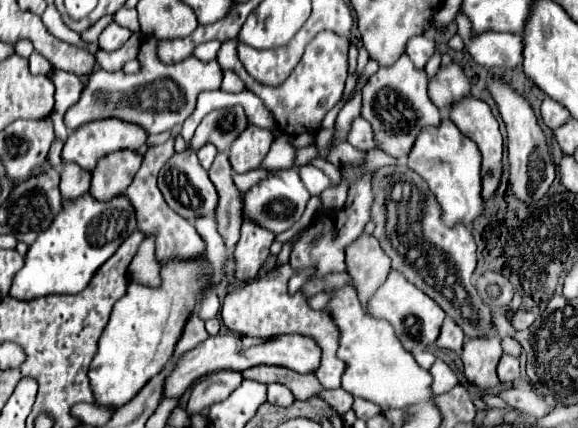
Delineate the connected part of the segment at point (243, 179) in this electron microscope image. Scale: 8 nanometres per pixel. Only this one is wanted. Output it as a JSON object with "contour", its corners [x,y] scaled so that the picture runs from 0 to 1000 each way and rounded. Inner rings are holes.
{"contour":[[[450,390],[443,397],[431,400],[422,407],[410,407],[403,402],[401,414],[407,432],[410,432],[410,439],[422,451],[445,428],[457,421],[462,414],[464,404],[464,397]]]}

